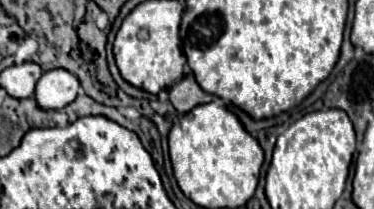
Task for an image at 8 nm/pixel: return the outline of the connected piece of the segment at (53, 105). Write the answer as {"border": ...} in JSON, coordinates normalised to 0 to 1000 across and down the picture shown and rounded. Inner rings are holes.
{"border":[[[152,325],[120,344],[104,373],[88,459],[110,526],[163,526],[201,478],[206,440],[211,440],[211,383],[190,344]]]}

